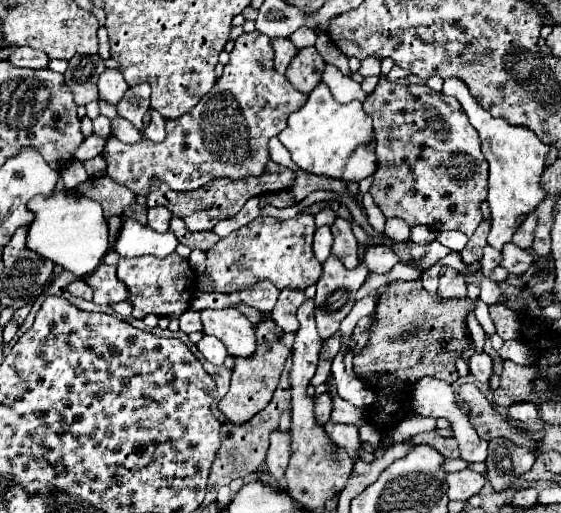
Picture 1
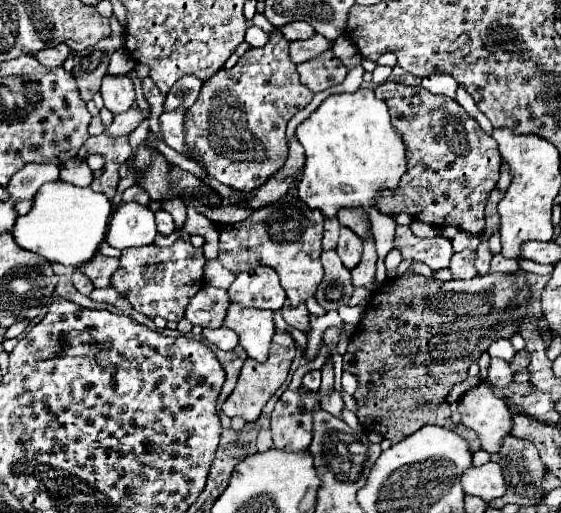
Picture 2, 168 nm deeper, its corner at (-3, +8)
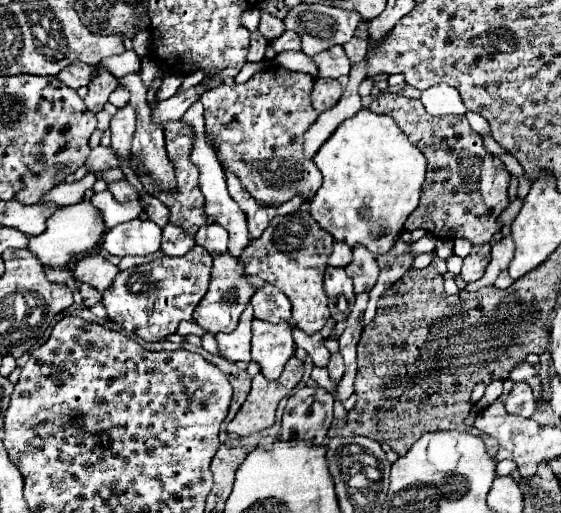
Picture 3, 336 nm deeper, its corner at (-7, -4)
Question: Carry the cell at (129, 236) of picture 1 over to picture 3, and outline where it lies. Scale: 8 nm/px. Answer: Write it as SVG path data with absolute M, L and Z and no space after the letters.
M128 220L104 234L102 248L114 256L146 256L160 248L162 230L152 220Z

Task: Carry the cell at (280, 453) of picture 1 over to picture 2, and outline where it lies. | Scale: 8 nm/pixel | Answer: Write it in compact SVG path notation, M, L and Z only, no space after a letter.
M286 388L272 412L274 448L286 452L306 450L312 442L312 412L320 408L318 392Z

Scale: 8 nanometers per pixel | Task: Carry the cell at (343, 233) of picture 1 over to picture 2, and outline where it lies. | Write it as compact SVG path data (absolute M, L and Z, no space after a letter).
M342 226L340 230L340 242L338 242L338 248L336 248L342 264L352 270L360 264L362 260L362 240L346 226Z

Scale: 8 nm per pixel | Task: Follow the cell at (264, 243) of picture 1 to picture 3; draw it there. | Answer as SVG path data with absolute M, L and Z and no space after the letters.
M306 208L296 210L288 216L276 216L272 224L262 232L260 238L250 240L248 246L240 254L240 262L244 264L244 274L256 274L262 280L280 288L292 302L292 324L306 334L318 332L326 320L328 312L328 296L322 286L324 268L328 266L328 256L332 252L334 238L320 228L312 216L308 216Z

